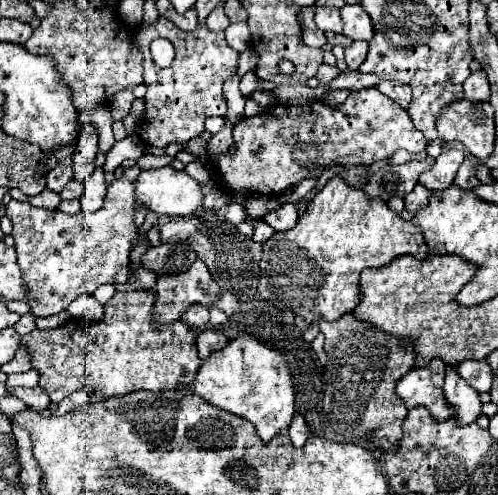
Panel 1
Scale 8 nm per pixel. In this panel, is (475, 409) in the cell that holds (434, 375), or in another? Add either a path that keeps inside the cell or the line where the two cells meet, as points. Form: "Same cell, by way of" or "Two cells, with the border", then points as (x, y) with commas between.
Two cells, with the border (446, 367), (446, 376), (443, 384), (443, 392), (445, 395), (445, 400), (447, 401), (447, 404), (449, 405), (449, 408), (452, 412), (449, 418)

